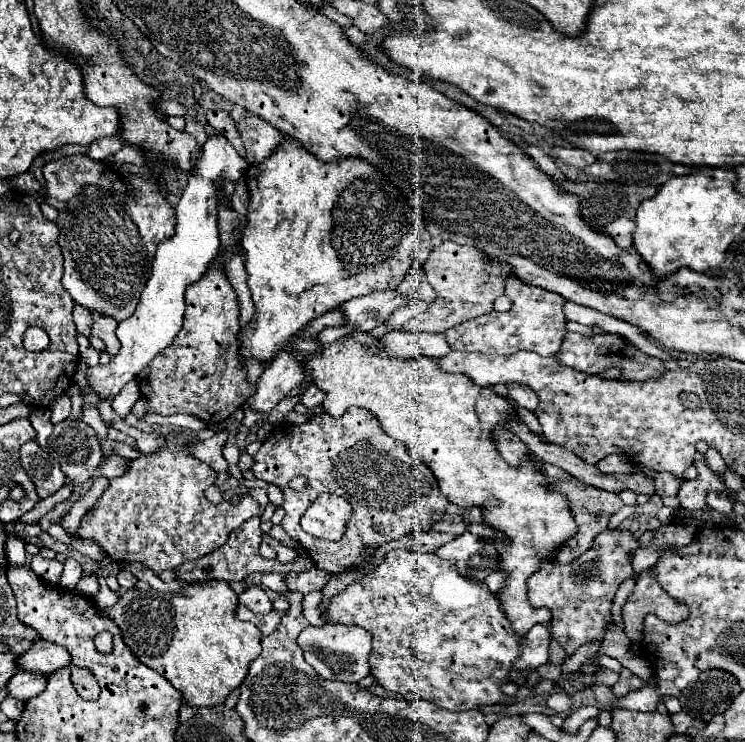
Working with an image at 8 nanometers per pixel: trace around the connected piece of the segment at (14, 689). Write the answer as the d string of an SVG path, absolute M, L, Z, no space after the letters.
M19 670L11 680L9 680L9 696L27 702L29 698L35 698L41 694L47 686L47 676L43 672L29 672L29 670Z

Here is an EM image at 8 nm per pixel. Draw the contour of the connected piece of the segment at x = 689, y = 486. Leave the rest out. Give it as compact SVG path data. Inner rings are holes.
M695 454L695 466L699 470L699 476L695 480L685 480L677 492L677 498L681 506L685 506L685 510L701 510L705 506L705 494L709 490L719 490L719 492L727 490L723 478L715 476L705 466L701 454Z

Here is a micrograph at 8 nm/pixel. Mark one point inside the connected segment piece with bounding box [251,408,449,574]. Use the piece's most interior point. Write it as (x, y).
(351, 456)

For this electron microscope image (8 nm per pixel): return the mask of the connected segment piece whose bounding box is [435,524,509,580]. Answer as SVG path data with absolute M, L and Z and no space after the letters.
M469 524L467 530L453 542L435 550L439 558L449 560L463 578L483 580L497 570L499 554L493 540L509 542L501 532L491 530L485 524Z

